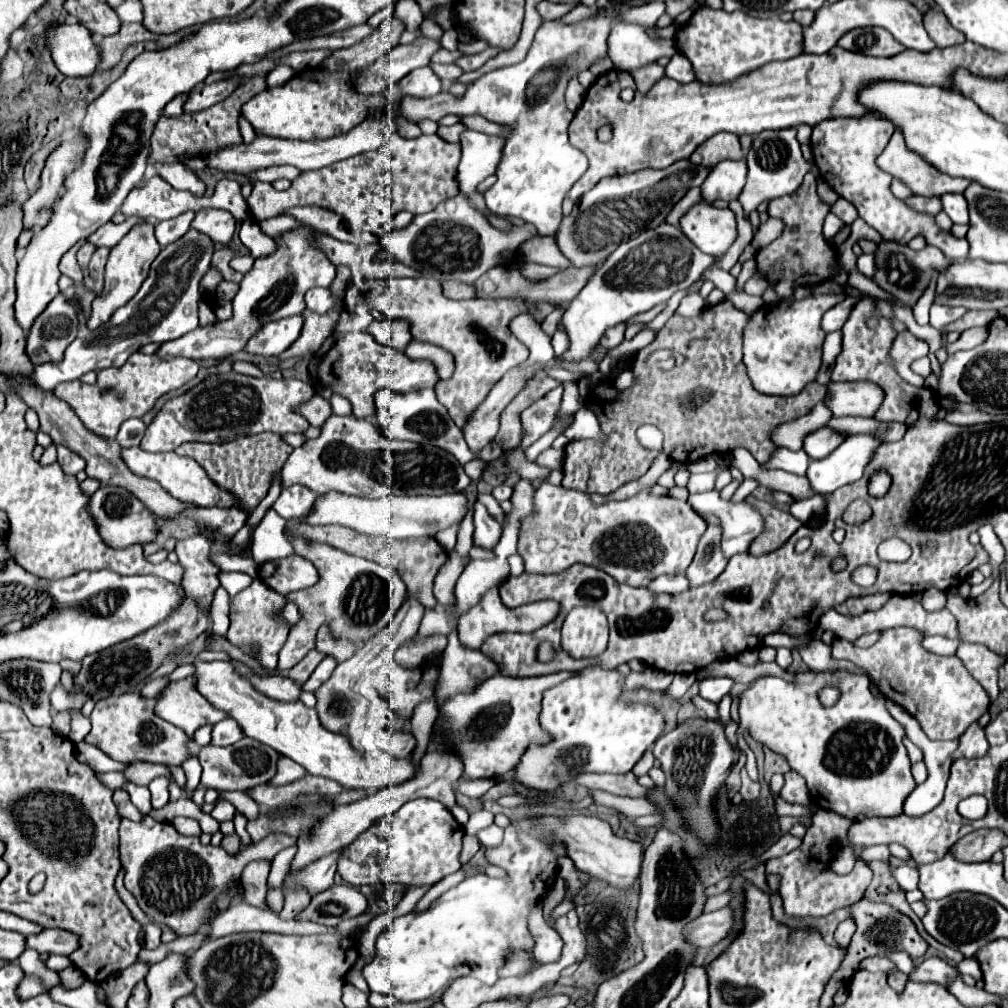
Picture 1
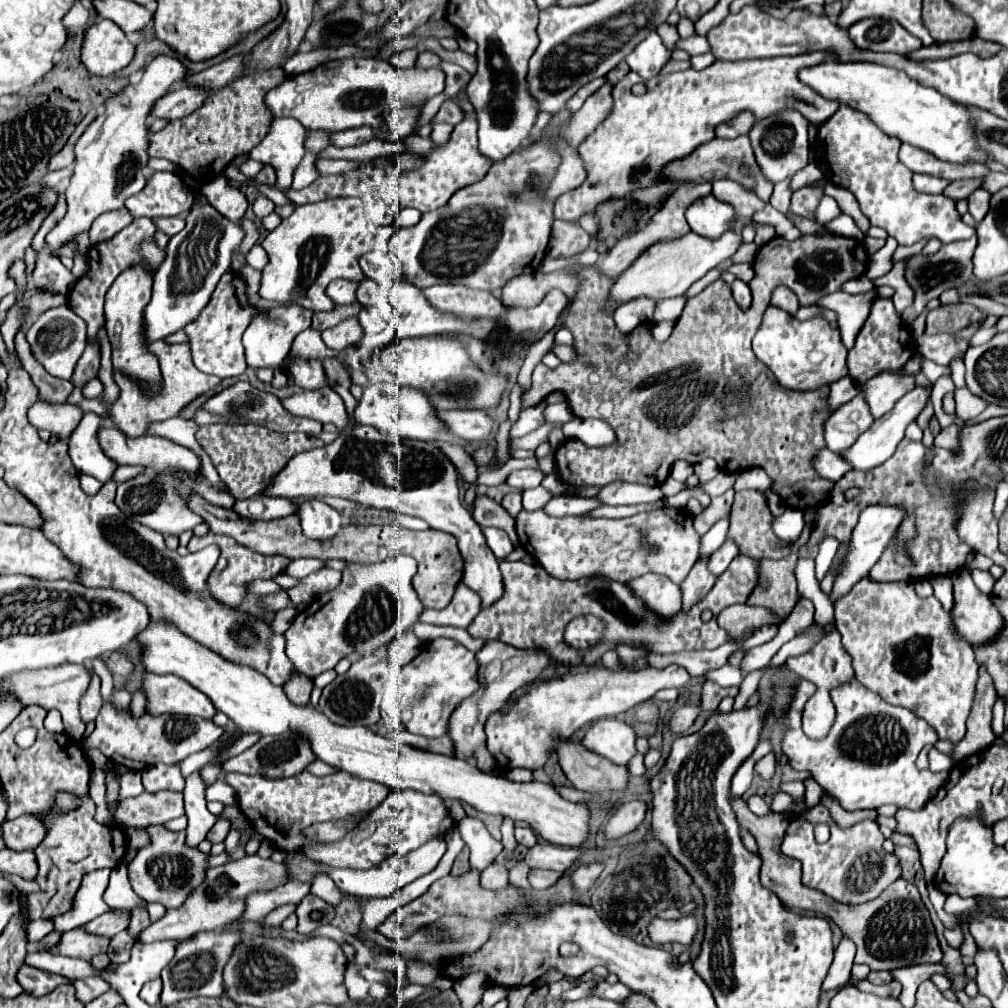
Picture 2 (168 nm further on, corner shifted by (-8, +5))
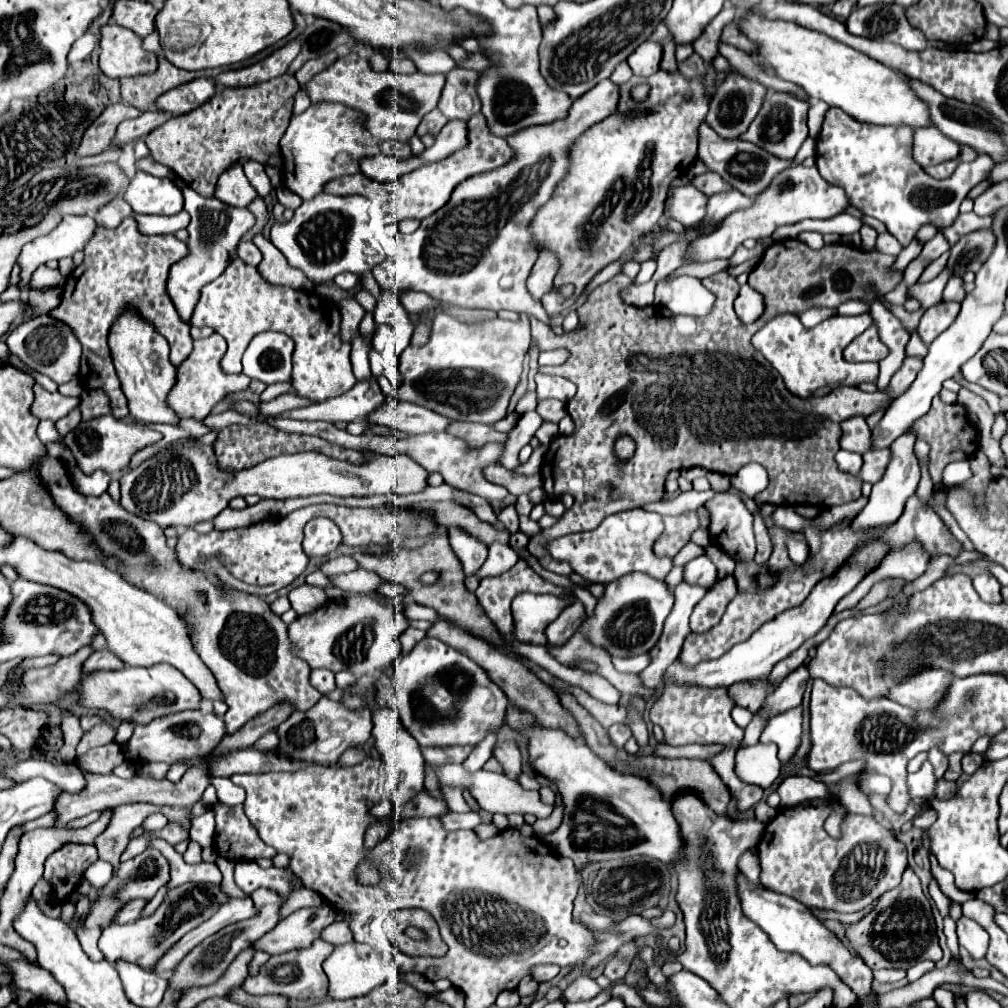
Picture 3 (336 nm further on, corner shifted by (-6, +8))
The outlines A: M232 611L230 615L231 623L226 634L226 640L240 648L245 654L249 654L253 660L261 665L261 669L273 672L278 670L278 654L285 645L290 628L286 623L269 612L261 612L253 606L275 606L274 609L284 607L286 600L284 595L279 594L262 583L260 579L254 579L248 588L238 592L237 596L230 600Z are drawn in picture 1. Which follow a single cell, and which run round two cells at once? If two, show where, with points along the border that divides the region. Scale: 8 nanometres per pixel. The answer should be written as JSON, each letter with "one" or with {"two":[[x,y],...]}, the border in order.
{"A":"one"}

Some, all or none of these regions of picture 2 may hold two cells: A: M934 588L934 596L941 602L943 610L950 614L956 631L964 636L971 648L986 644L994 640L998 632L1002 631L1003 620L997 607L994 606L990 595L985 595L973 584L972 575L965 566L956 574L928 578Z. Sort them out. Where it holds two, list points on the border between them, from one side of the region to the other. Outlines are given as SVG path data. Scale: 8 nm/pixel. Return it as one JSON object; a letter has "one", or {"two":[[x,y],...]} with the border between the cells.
{"A":{"two":[[950,575],[953,595],[950,613]]}}

